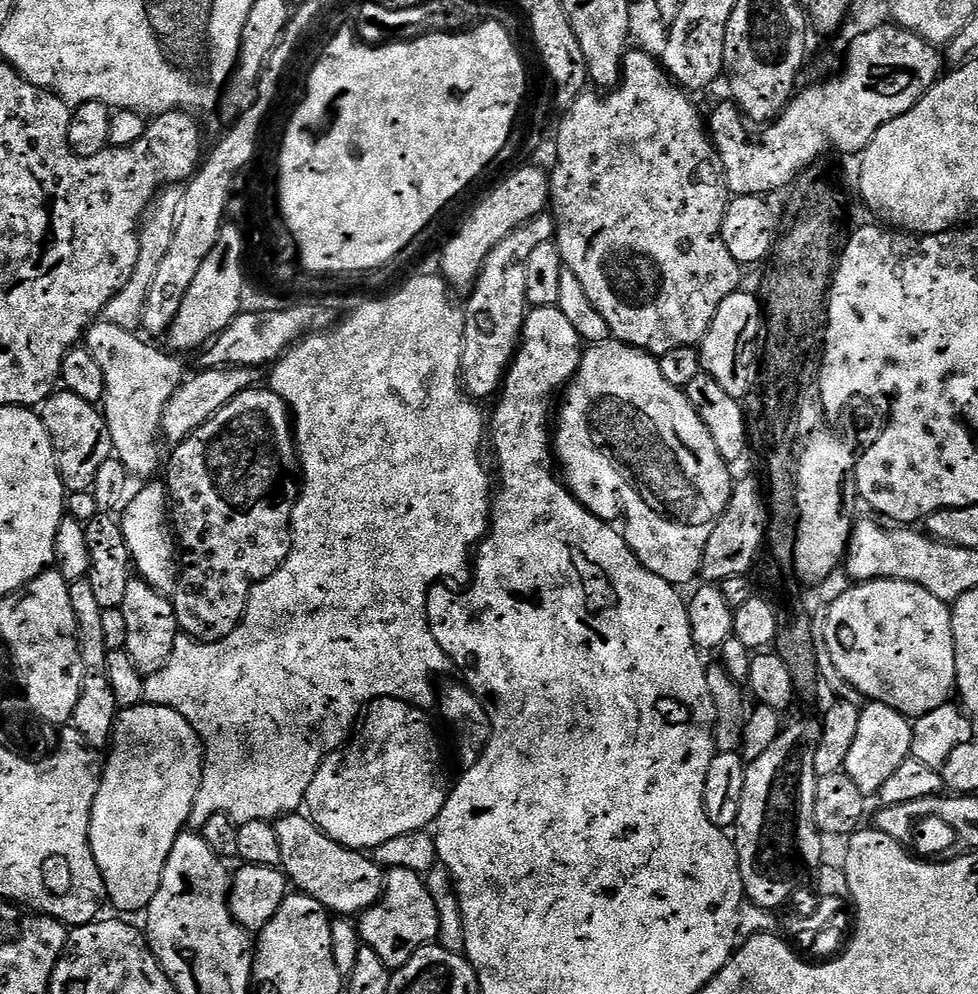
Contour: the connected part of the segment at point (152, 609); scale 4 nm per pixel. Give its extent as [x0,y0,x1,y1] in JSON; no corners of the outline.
[119,578,182,674]

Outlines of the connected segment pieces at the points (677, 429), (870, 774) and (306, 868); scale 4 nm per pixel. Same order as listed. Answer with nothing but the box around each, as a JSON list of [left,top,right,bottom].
[[554,342,734,586],[843,702,914,798],[275,814,386,918]]

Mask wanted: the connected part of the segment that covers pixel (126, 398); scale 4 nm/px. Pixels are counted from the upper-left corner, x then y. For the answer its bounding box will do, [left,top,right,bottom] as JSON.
[86,322,186,478]

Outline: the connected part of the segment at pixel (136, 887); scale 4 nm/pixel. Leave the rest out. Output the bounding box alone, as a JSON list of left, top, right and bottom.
[88,702,204,914]

